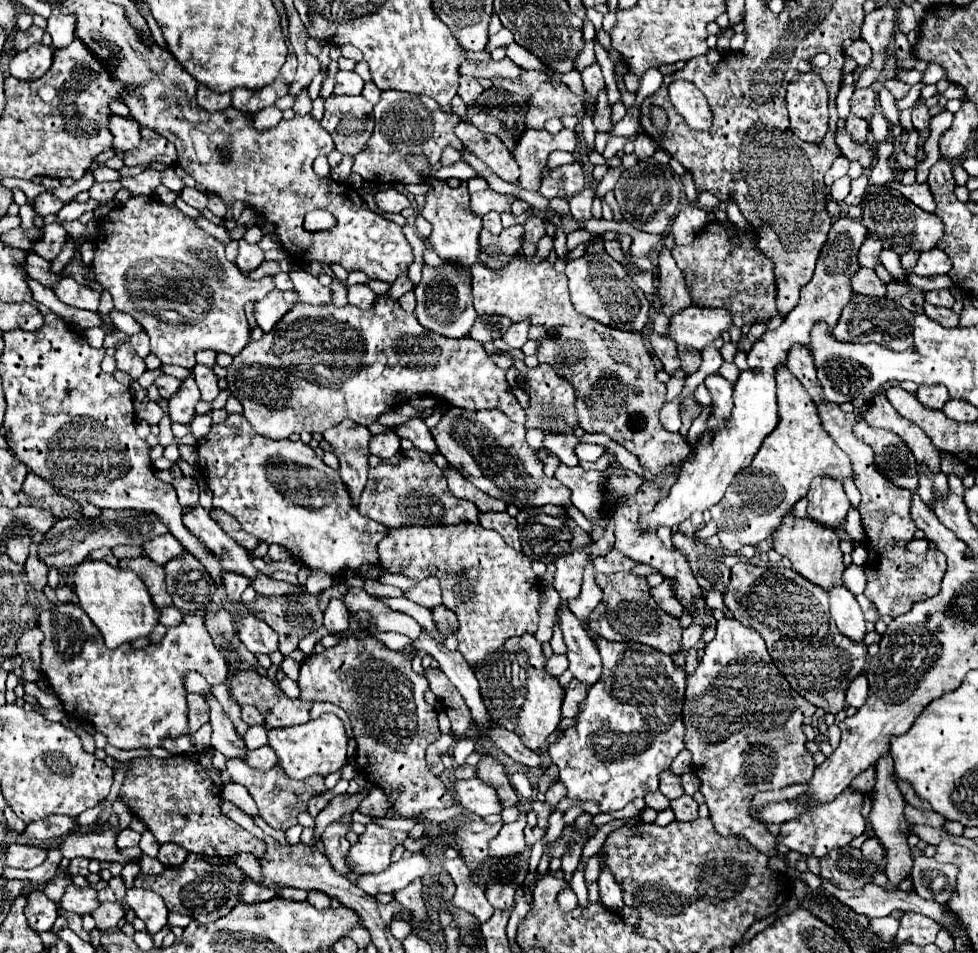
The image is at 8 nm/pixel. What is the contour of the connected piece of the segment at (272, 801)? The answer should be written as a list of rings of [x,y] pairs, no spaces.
[[[226,759],[226,771],[230,773],[232,781],[234,783],[240,783],[244,785],[252,799],[256,801],[258,805],[258,813],[260,817],[274,829],[282,829],[286,831],[288,827],[296,825],[296,817],[300,813],[300,805],[308,805],[308,801],[314,797],[314,795],[322,795],[326,791],[324,787],[324,781],[316,781],[316,783],[306,783],[304,781],[296,781],[296,779],[286,779],[286,775],[282,775],[282,769],[280,767],[272,767],[270,771],[254,771],[252,767],[246,767],[246,763],[242,759]]]

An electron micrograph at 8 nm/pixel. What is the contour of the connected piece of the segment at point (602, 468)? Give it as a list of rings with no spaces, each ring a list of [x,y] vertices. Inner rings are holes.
[[[607,450],[597,461],[579,461],[579,464],[584,467],[585,471],[596,470],[600,472],[605,472],[613,456],[614,454]]]

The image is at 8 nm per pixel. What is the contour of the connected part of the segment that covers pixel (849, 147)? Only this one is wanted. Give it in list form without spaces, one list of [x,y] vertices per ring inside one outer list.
[[[846,131],[836,133],[836,143],[838,143],[838,147],[840,147],[840,151],[842,151],[842,155],[844,155],[846,159],[860,161],[864,169],[868,169],[868,167],[872,165],[874,155],[872,155],[872,151],[870,151],[870,145],[868,145],[868,143],[864,143],[864,145],[854,143],[854,141],[852,141],[852,137],[850,137]]]

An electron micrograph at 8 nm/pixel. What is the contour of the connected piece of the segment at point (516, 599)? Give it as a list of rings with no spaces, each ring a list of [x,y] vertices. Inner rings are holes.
[[[460,523],[450,527],[402,527],[390,529],[388,537],[378,543],[380,567],[388,573],[402,573],[410,579],[426,579],[436,575],[442,583],[444,605],[450,607],[458,617],[458,651],[464,655],[466,663],[474,669],[478,659],[500,649],[510,637],[522,635],[526,631],[534,633],[538,627],[538,607],[540,607],[540,585],[538,577],[530,567],[530,559],[514,551],[504,543],[496,531],[488,531],[480,525]]]

